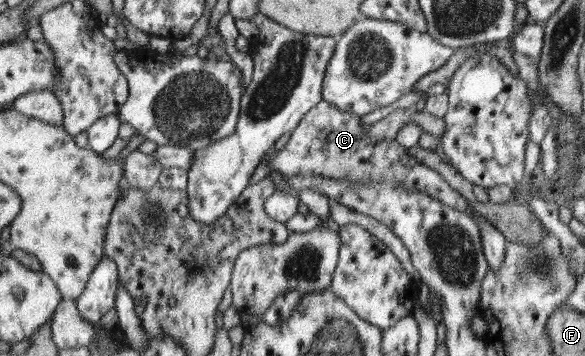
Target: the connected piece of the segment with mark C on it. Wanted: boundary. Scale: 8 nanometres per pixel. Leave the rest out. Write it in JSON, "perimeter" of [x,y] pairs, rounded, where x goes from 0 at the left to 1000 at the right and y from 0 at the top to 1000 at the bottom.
{"perimeter":[[[550,278],[537,306],[532,306],[532,315],[518,326],[484,419],[450,444],[446,463],[456,458],[463,469],[463,483],[477,483],[482,492],[561,497],[561,503],[573,503],[578,514],[591,514],[598,528],[624,520],[632,497],[639,497],[660,514],[687,514],[701,537],[725,537],[759,576],[807,604],[807,615],[822,640],[819,657],[824,660],[824,694],[834,750],[843,756],[843,767],[850,767],[850,756],[856,750],[865,722],[867,680],[862,660],[827,612],[812,601],[798,565],[778,531],[773,531],[750,486],[723,458],[699,463],[696,416],[679,402],[679,390],[658,390],[638,407],[627,402],[627,354],[631,351],[617,354],[615,337],[617,326],[590,317],[576,306],[569,289],[559,289],[556,278]]]}

